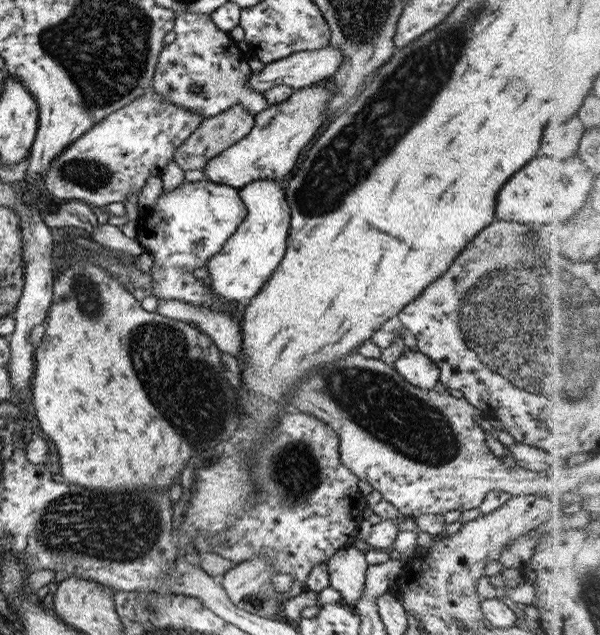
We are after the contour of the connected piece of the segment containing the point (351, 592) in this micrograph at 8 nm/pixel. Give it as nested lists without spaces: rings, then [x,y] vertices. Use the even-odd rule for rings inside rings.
[[[346,546],[338,549],[326,563],[330,588],[354,605],[364,587],[367,569],[364,551]]]

